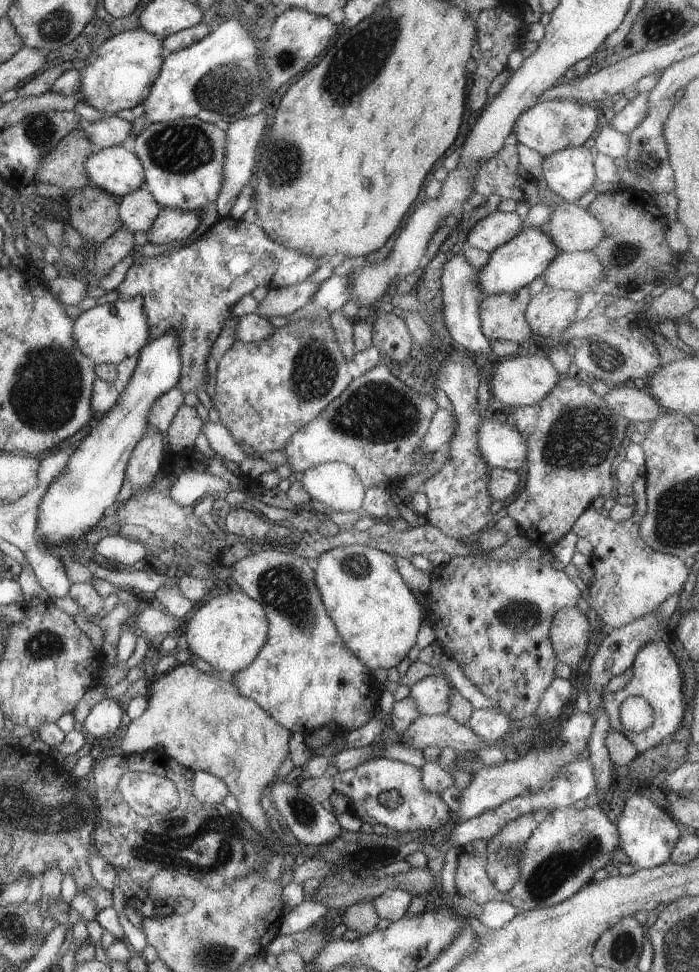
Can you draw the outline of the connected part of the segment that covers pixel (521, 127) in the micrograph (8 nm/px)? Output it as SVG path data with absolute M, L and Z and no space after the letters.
M550 99L536 103L527 108L513 126L518 142L524 146L549 157L568 147L579 147L594 136L601 128L604 119L598 116L602 112L591 103L580 104L574 99Z

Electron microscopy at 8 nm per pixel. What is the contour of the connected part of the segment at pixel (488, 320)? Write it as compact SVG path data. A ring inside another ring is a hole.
M530 289L487 296L479 301L480 326L490 341L512 340L519 345L533 344L533 330L525 317Z

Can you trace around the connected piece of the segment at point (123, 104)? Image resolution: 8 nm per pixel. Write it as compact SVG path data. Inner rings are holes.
M138 28L112 36L86 59L81 72L81 90L86 104L114 114L124 108L138 111L164 62L165 46L158 35Z

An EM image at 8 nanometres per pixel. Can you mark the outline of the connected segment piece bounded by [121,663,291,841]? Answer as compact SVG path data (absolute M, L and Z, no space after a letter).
M189 663L185 665L178 664L170 672L166 674L155 676L148 683L148 695L146 696L148 701L148 708L143 712L143 714L133 721L130 720L128 724L128 730L121 743L121 749L126 755L133 755L136 753L143 753L146 751L155 750L156 746L163 746L164 752L168 757L177 760L182 767L190 769L191 771L206 771L212 773L214 776L221 778L228 787L229 794L232 794L234 798L238 801L239 815L254 828L258 833L259 837L262 837L264 841L272 841L275 838L276 832L272 831L270 828L269 817L266 815L266 811L262 808L260 800L263 798L264 794L267 794L267 790L270 786L276 782L276 770L282 766L282 762L289 758L289 738L291 732L280 726L259 704L256 704L252 699L242 696L232 680L220 680L220 678L210 675L209 673L203 673L194 665Z

